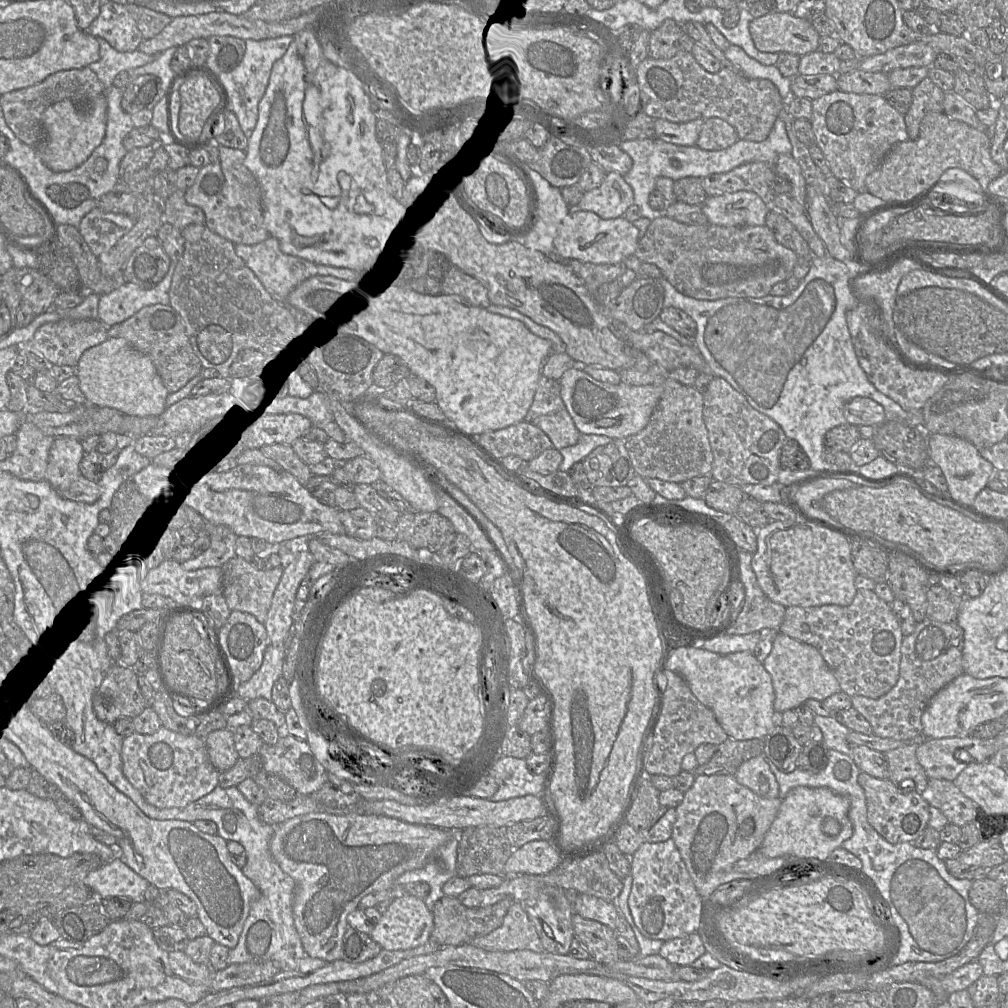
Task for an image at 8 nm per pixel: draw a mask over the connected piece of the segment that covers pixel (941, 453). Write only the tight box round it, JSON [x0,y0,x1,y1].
[928,434,995,508]

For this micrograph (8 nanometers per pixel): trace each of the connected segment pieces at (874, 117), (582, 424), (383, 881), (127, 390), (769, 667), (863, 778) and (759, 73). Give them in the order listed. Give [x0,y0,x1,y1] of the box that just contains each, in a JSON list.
[[811,90,909,193],[560,364,663,439],[270,813,461,963],[75,338,170,416],[763,632,841,716],[858,772,929,842],[724,44,793,100]]

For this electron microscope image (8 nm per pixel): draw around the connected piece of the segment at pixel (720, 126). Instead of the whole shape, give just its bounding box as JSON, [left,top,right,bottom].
[696,117,738,150]

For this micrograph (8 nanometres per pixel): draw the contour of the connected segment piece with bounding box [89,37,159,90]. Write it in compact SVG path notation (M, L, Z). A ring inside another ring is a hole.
M96 37L100 46L100 58L89 65L106 90L113 86L115 76L126 70L134 70L137 67L154 61L159 55L146 54L139 49L129 52L120 52L114 49L107 40Z

